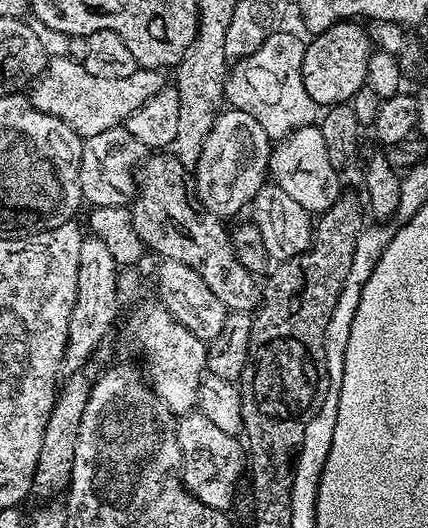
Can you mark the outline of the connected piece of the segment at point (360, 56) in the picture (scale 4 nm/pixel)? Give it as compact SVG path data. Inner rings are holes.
M339 21L333 23L326 31L319 31L313 36L314 40L309 40L304 49L304 57L302 58L302 81L304 89L308 89L308 97L312 97L312 101L319 108L325 109L332 107L336 103L346 103L350 101L356 91L362 84L367 82L366 65L371 64L372 51L370 55L370 43L372 47L372 39L366 36L366 31L361 27L358 21Z

